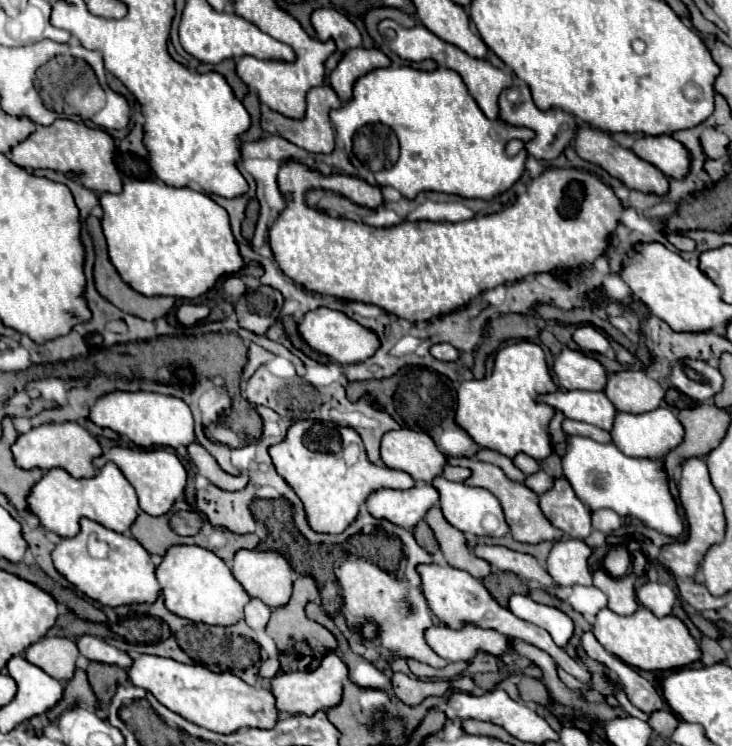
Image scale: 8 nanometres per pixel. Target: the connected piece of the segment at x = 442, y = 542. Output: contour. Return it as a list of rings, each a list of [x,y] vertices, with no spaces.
[[[432,507],[426,513],[424,519],[430,525],[430,529],[434,531],[436,541],[440,545],[440,551],[442,551],[442,555],[444,555],[444,559],[446,559],[448,565],[452,565],[456,569],[462,569],[462,571],[470,573],[476,579],[484,579],[492,571],[492,567],[484,559],[476,557],[468,549],[468,541],[466,541],[464,533],[456,529],[456,527],[452,527],[444,519],[440,507]]]

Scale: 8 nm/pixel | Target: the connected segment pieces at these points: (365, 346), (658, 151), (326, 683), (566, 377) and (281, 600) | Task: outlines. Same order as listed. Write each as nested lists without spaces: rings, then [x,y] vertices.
[[[318,307],[316,311],[308,311],[302,319],[302,323],[298,325],[298,333],[300,337],[316,351],[332,357],[336,363],[340,365],[350,365],[350,363],[360,363],[364,359],[368,359],[370,355],[374,355],[374,351],[380,347],[378,337],[364,329],[362,325],[358,325],[356,321],[352,321],[350,317],[346,317],[340,311],[332,311],[328,307]]]
[[[670,135],[640,137],[632,145],[632,151],[640,159],[656,165],[666,177],[684,177],[688,173],[688,151]]]
[[[326,651],[318,669],[314,671],[280,671],[274,679],[270,679],[270,691],[276,697],[276,709],[306,717],[314,715],[320,709],[330,709],[332,705],[340,703],[342,681],[346,675],[348,667],[336,651]]]
[[[562,349],[556,357],[554,367],[556,383],[560,389],[584,389],[584,391],[602,391],[606,381],[604,367],[582,351]]]
[[[240,549],[234,557],[232,573],[250,597],[256,597],[256,599],[264,601],[272,609],[274,607],[284,607],[290,601],[290,595],[292,595],[292,569],[290,569],[288,561],[276,551]]]

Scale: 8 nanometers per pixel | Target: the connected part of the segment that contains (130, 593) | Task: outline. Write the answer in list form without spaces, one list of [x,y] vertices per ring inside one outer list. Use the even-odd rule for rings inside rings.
[[[82,519],[80,521],[80,533],[72,539],[62,539],[56,549],[52,551],[52,561],[54,567],[74,585],[78,587],[86,597],[108,605],[108,607],[118,607],[118,605],[132,605],[132,603],[152,603],[158,597],[160,585],[154,575],[154,563],[150,561],[150,555],[146,549],[132,537],[126,537],[122,533],[104,529],[96,521]],[[88,535],[96,535],[98,541],[108,543],[110,551],[106,559],[94,559],[88,553]]]

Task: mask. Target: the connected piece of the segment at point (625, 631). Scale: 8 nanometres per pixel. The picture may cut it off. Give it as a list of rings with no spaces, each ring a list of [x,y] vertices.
[[[640,607],[632,615],[618,615],[610,609],[602,609],[596,615],[596,623],[592,627],[596,639],[602,643],[606,651],[622,659],[634,669],[644,669],[644,671],[664,671],[664,669],[678,669],[684,665],[690,665],[702,657],[702,651],[694,637],[690,635],[688,627],[676,617],[676,615],[666,615],[666,617],[656,617],[652,611],[646,607]]]

